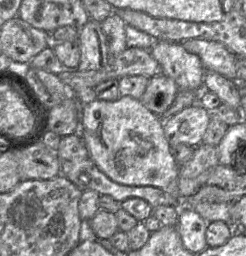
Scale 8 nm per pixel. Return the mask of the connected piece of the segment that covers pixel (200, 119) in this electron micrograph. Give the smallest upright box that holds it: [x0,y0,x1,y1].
[163,103,211,147]

